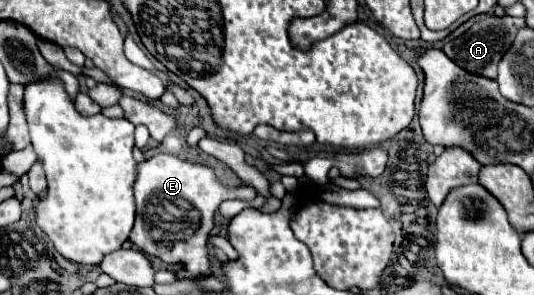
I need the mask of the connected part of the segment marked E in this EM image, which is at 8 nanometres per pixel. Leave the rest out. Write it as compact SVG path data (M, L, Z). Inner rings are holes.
M156 155L138 165L138 179L134 183L134 197L136 197L136 223L130 233L130 241L140 247L148 257L158 257L160 261L176 267L178 279L200 279L210 277L210 257L208 257L208 237L214 227L214 213L226 199L246 199L252 201L256 191L248 185L242 187L226 187L218 181L214 171L206 165L188 163L174 155Z

